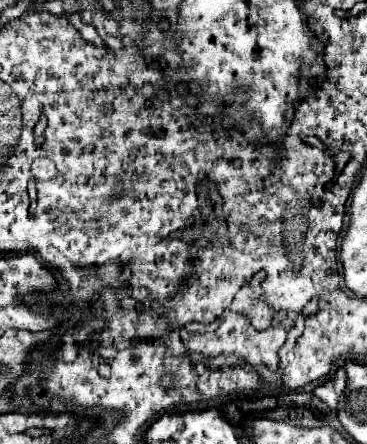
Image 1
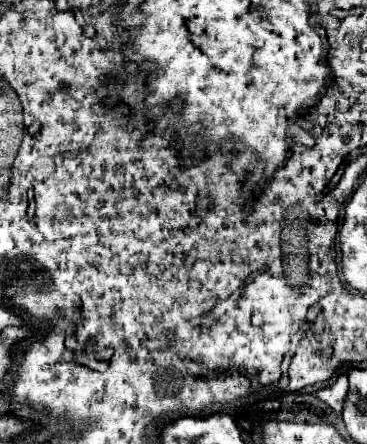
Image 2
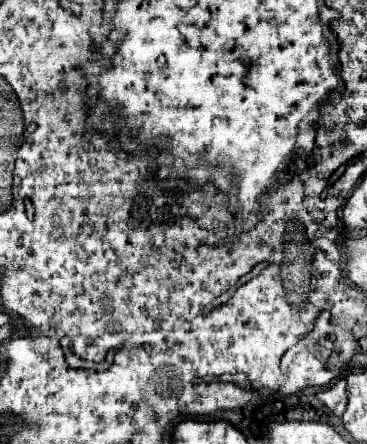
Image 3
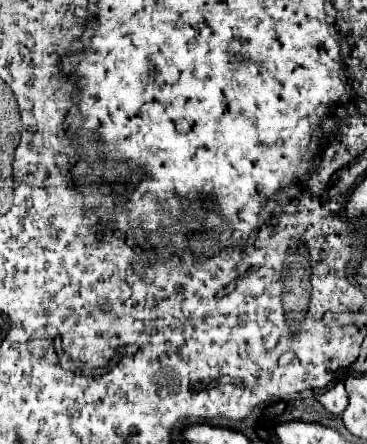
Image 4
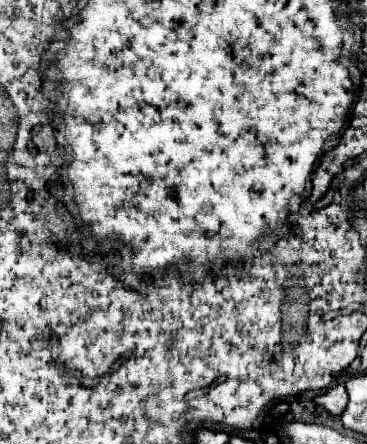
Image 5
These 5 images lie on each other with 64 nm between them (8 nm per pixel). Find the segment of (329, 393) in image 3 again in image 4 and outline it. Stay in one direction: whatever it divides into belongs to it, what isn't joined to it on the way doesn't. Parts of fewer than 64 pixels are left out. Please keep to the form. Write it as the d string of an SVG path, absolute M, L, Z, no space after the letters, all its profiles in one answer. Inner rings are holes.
M338 382L334 388L318 394L318 400L332 414L342 414L346 410L346 406L348 406L348 394L344 390L344 382Z

